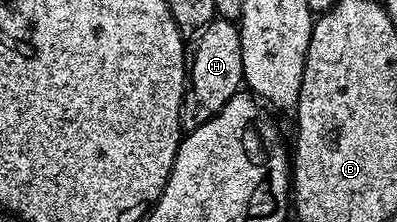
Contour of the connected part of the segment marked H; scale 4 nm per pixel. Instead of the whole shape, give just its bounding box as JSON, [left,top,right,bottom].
[180,18,244,132]

